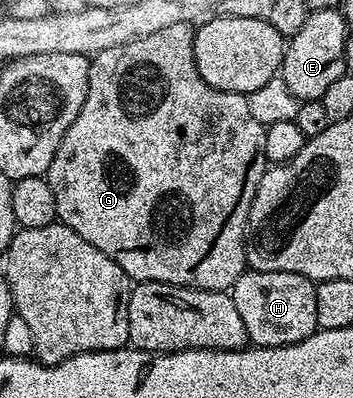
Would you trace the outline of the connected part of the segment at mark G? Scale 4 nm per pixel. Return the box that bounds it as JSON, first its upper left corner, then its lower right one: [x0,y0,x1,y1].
[44,22,268,291]

